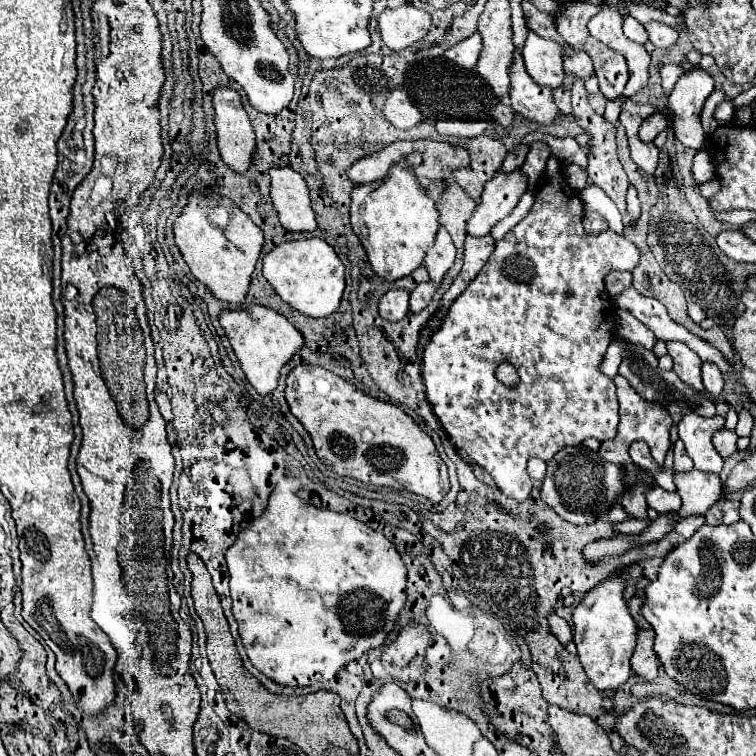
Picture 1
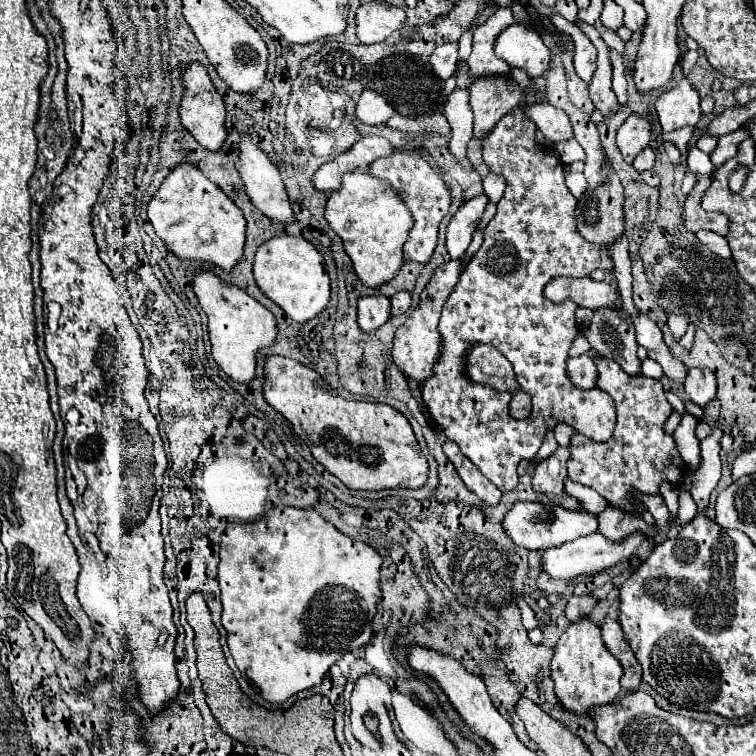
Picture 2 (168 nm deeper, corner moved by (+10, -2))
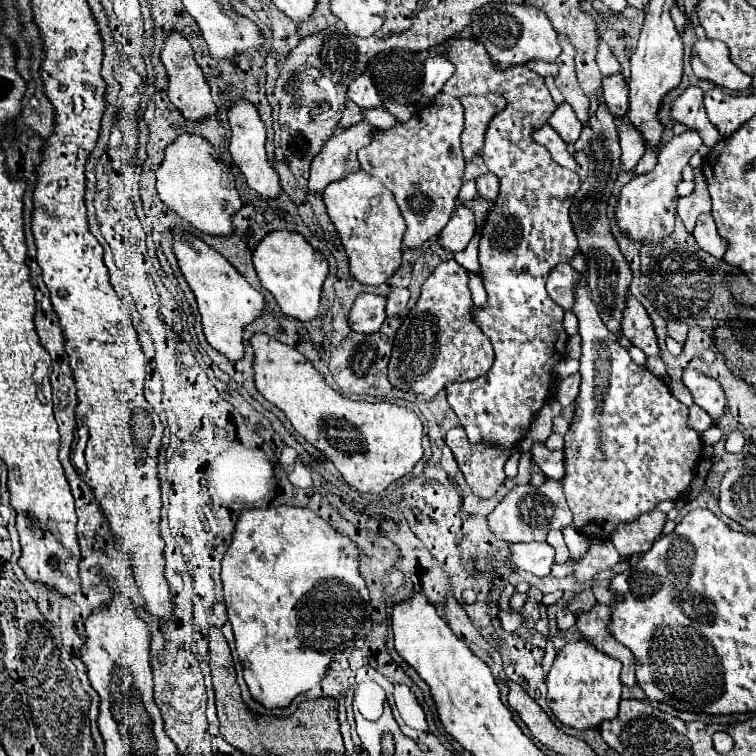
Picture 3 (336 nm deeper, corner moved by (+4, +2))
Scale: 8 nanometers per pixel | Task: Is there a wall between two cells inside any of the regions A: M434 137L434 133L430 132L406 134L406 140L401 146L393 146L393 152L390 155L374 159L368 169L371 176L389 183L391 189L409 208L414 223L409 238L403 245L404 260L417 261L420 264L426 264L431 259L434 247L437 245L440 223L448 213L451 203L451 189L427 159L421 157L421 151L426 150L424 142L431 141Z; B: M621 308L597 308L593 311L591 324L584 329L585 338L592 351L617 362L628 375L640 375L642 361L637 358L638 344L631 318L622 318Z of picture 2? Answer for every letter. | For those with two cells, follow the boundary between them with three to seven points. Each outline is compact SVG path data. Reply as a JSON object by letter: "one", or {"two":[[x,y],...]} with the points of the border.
{"A":"one","B":"one"}

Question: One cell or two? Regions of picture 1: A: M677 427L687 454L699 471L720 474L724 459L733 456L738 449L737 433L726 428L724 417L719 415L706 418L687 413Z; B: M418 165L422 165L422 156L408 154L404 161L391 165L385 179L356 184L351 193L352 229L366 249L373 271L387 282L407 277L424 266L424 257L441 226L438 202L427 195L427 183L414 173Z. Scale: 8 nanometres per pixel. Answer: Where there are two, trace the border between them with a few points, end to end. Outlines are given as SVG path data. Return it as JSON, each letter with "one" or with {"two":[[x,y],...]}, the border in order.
{"A":{"two":[[725,428],[717,430],[711,438],[714,449],[723,459]]},"B":"one"}

